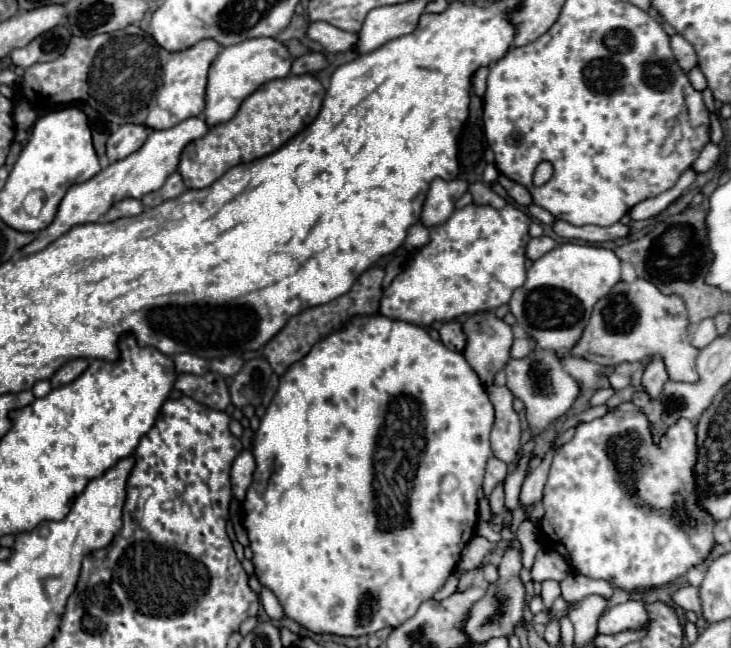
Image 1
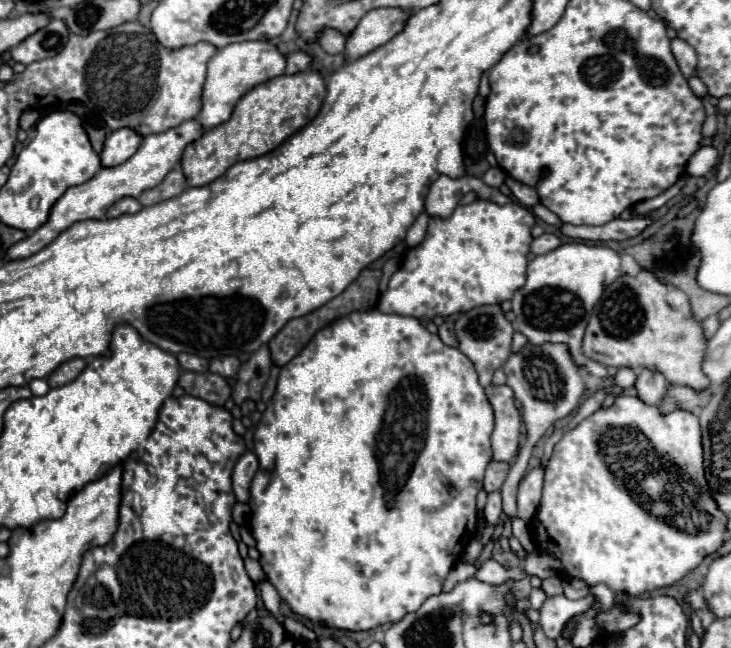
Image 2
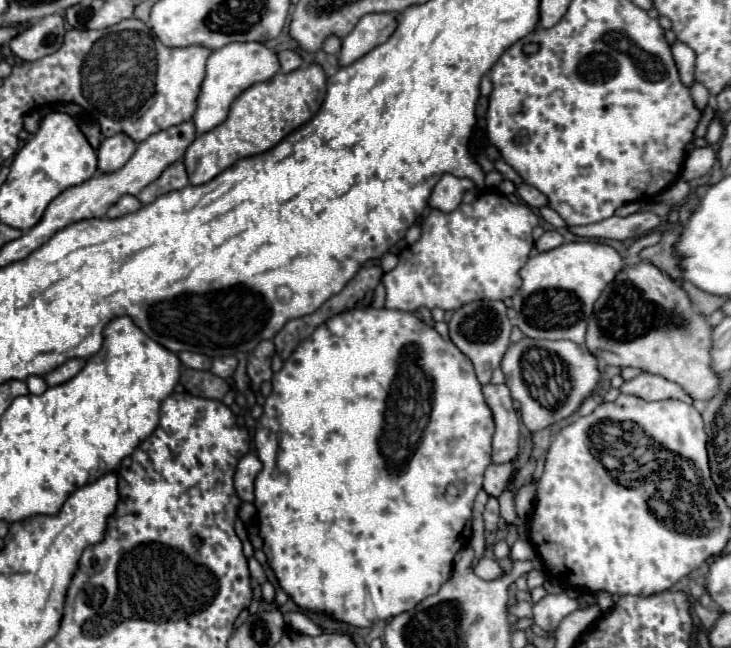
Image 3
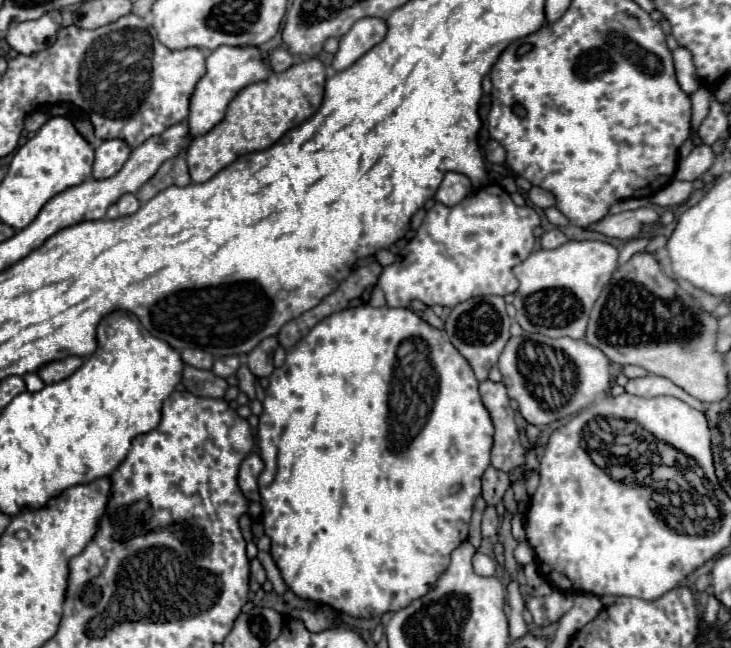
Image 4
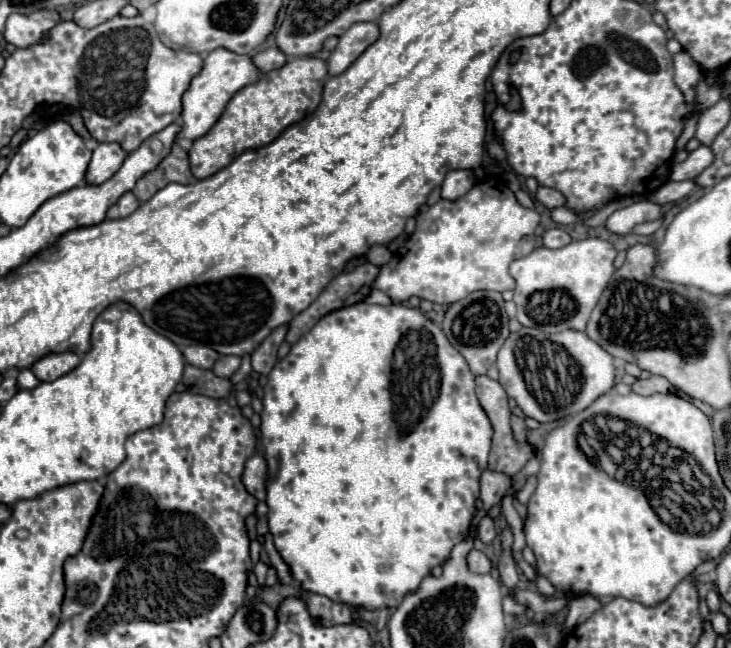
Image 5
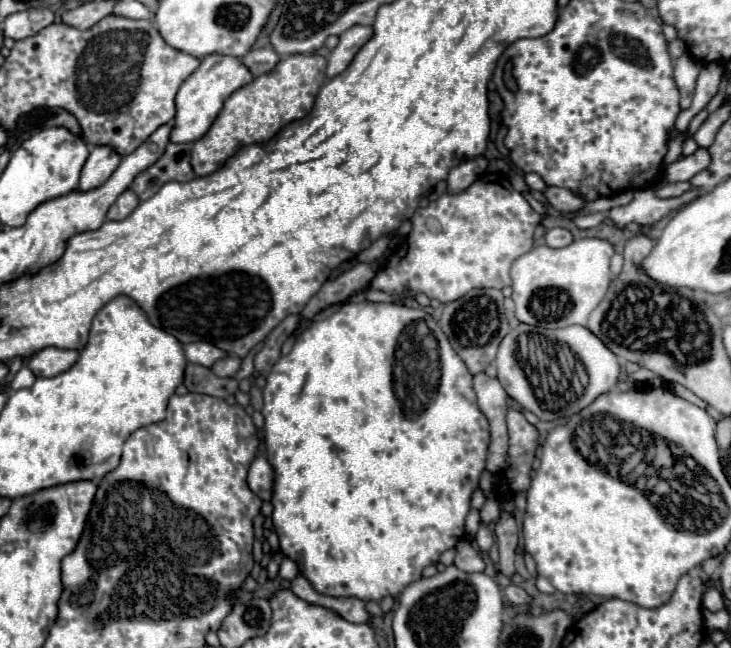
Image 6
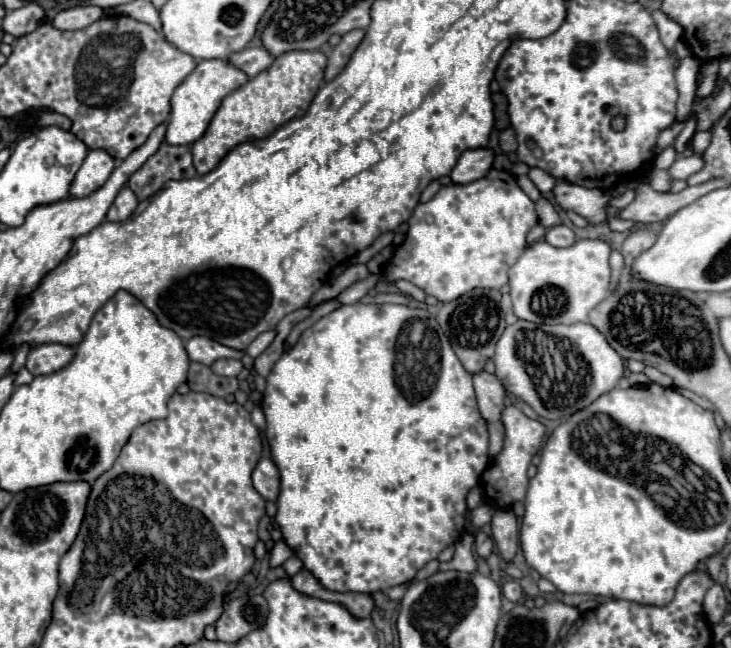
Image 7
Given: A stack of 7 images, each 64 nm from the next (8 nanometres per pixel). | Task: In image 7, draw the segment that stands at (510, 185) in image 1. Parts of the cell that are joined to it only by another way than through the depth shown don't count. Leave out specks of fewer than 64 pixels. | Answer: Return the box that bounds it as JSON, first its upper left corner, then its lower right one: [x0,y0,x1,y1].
[552,182,610,224]

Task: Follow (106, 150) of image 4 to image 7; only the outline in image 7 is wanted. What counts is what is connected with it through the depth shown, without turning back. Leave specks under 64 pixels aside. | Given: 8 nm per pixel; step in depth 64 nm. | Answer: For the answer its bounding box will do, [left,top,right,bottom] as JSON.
[70,148,114,196]

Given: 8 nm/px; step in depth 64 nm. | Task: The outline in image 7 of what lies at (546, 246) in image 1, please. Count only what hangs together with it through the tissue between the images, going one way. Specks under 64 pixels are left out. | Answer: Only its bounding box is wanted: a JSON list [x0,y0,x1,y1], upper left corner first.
[546,226,576,248]

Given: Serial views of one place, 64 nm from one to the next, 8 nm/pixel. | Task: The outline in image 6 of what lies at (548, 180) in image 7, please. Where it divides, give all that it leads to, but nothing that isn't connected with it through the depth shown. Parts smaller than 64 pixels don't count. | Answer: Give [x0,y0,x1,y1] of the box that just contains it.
[524,174,546,194]

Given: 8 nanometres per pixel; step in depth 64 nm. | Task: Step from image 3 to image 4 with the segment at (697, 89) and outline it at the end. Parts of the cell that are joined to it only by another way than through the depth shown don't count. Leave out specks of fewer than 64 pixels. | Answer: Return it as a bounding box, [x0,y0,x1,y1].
[690,86,710,130]

